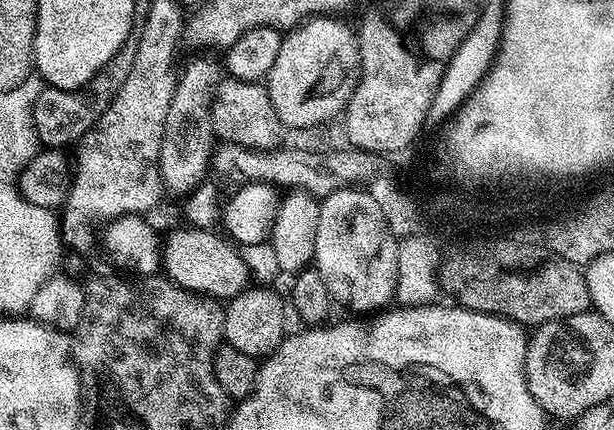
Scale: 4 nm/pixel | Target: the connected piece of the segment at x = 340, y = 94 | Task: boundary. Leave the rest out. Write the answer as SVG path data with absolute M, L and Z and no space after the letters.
M314 17L293 28L282 38L275 65L267 80L271 105L279 117L282 128L320 127L336 120L349 104L349 98L357 87L361 70L361 54L357 44L357 32L337 17Z

